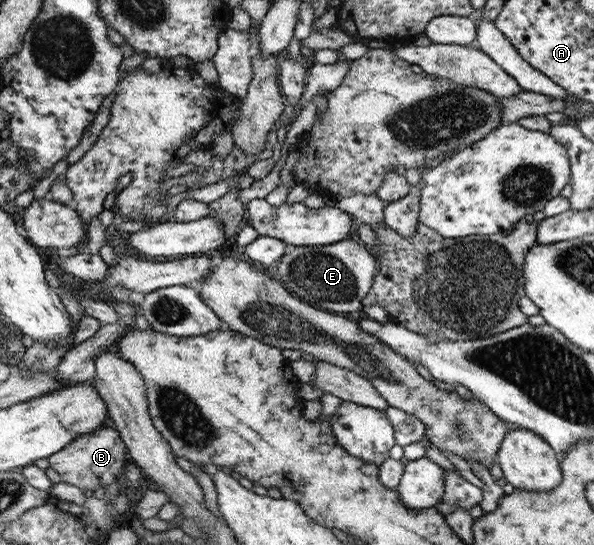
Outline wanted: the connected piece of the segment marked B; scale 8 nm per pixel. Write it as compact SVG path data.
M100 424L96 430L80 435L68 443L64 449L47 458L49 467L60 474L62 482L76 485L82 491L90 489L102 493L104 487L116 482L125 469L127 447L123 438L115 429L106 424Z

